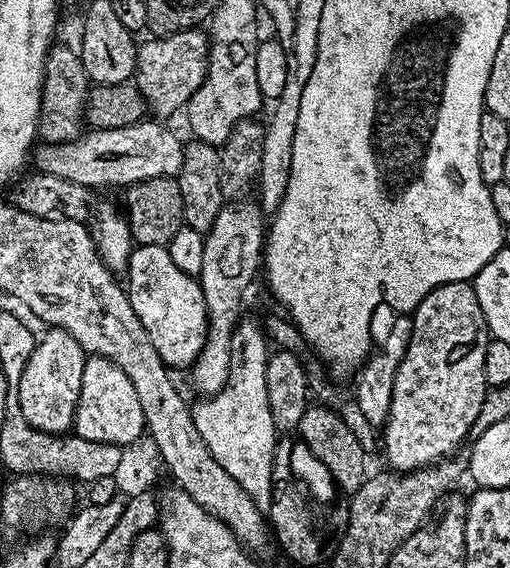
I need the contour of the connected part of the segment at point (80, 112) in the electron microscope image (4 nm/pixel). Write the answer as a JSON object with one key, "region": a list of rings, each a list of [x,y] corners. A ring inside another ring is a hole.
{"region":[[[55,42],[44,62],[44,82],[38,115],[38,136],[47,144],[63,144],[77,140],[86,124],[86,100],[90,96],[92,82],[84,70],[84,62],[77,51],[66,44]]]}

